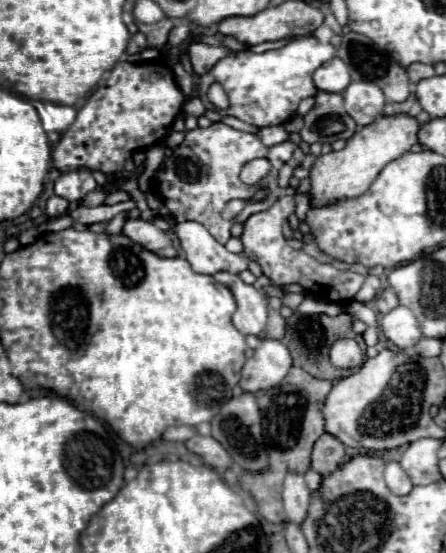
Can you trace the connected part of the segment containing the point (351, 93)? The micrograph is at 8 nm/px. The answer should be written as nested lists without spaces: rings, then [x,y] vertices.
[[[350,82],[350,86],[342,92],[344,96],[344,108],[348,108],[348,114],[356,120],[358,126],[372,124],[376,116],[384,110],[384,94],[380,88],[372,82]]]

